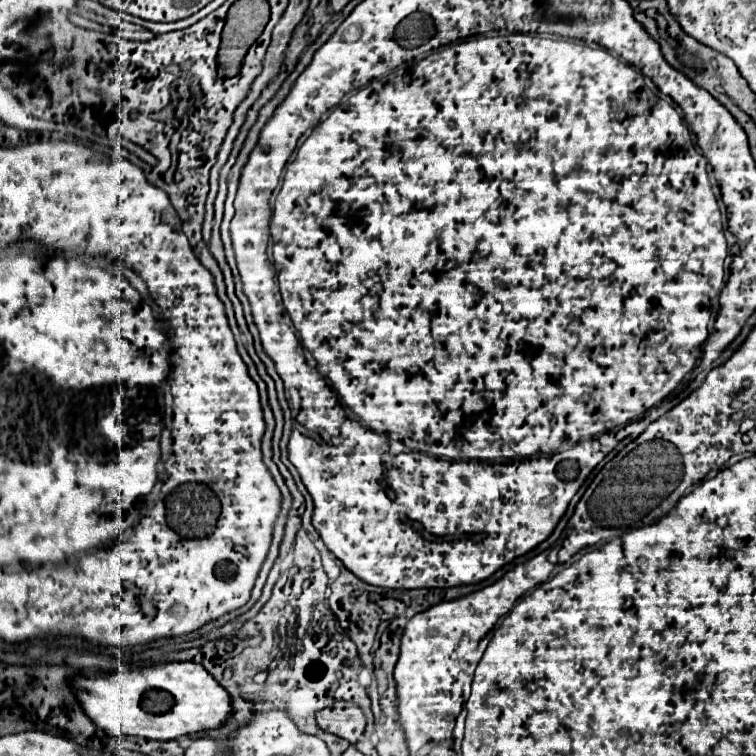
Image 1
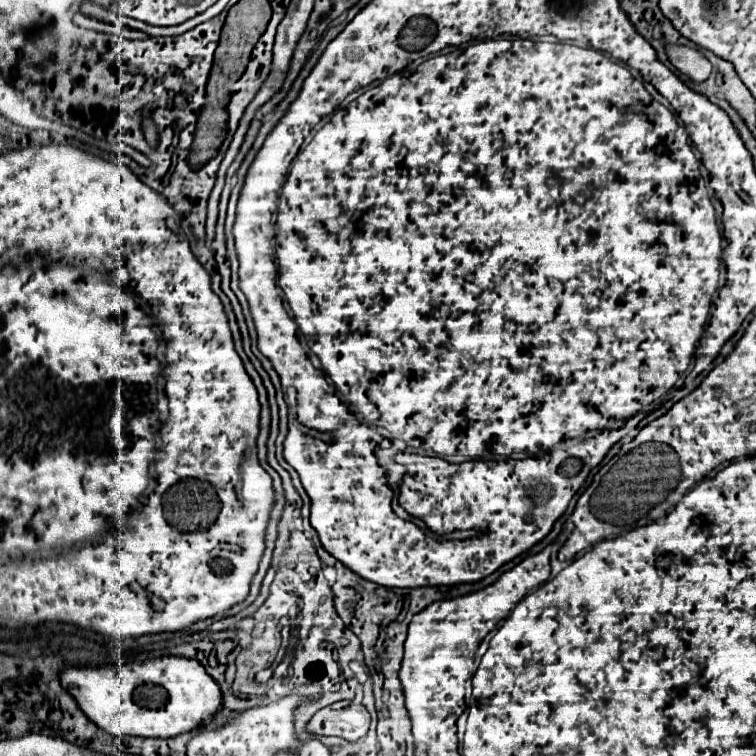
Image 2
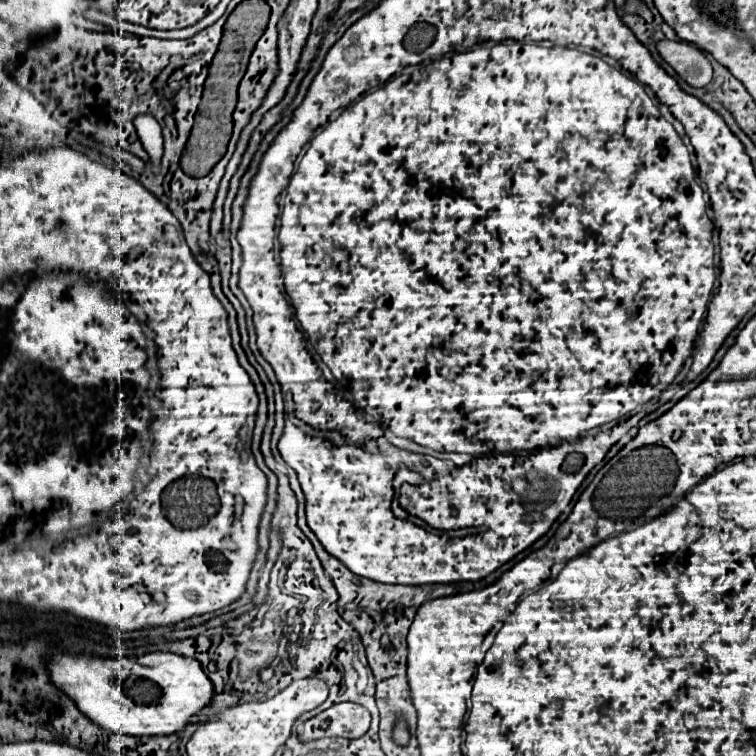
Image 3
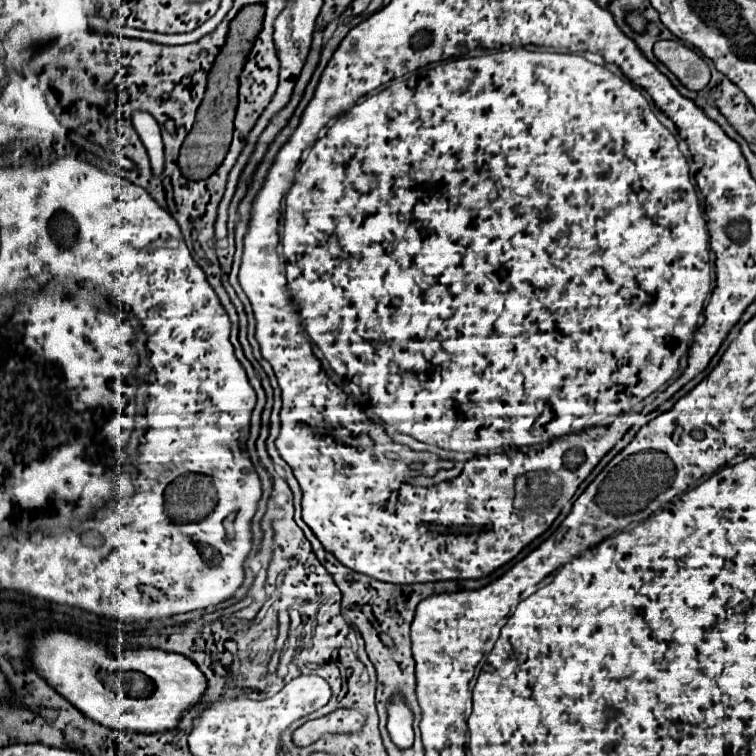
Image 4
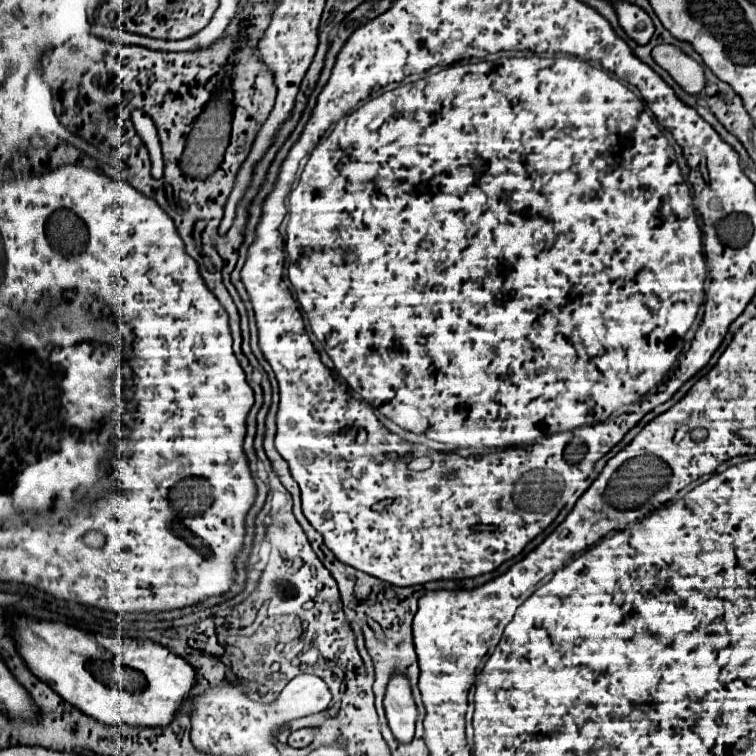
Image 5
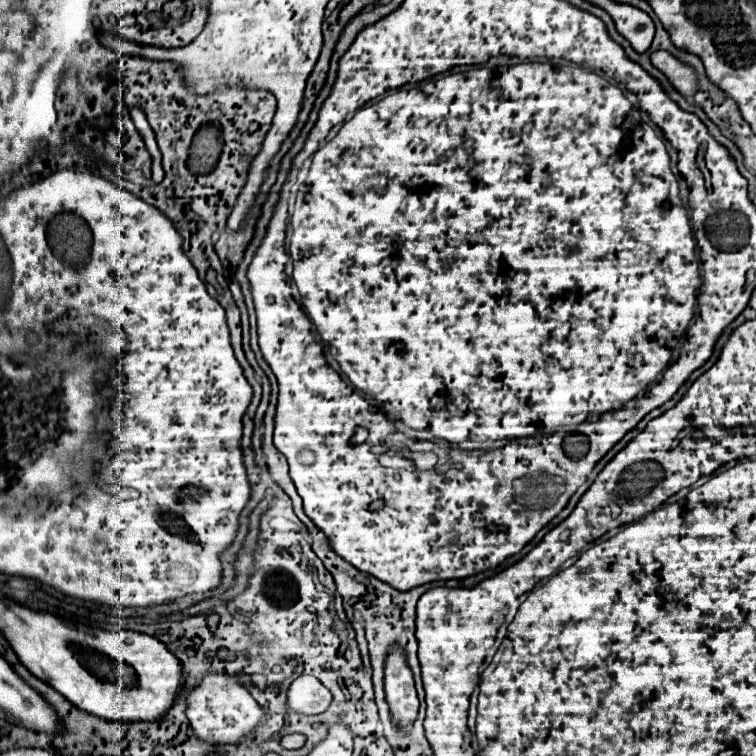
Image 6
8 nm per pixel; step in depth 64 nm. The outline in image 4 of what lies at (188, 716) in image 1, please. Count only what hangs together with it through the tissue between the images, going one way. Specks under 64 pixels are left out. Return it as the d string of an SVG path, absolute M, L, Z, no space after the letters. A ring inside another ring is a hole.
M52 632L40 634L34 638L32 650L32 664L36 664L38 672L60 692L66 700L70 700L84 716L104 724L106 728L126 730L126 732L166 732L174 730L186 710L198 704L206 692L206 676L200 668L186 656L164 652L164 650L126 650L118 656L106 652L104 646L66 634L66 632Z

